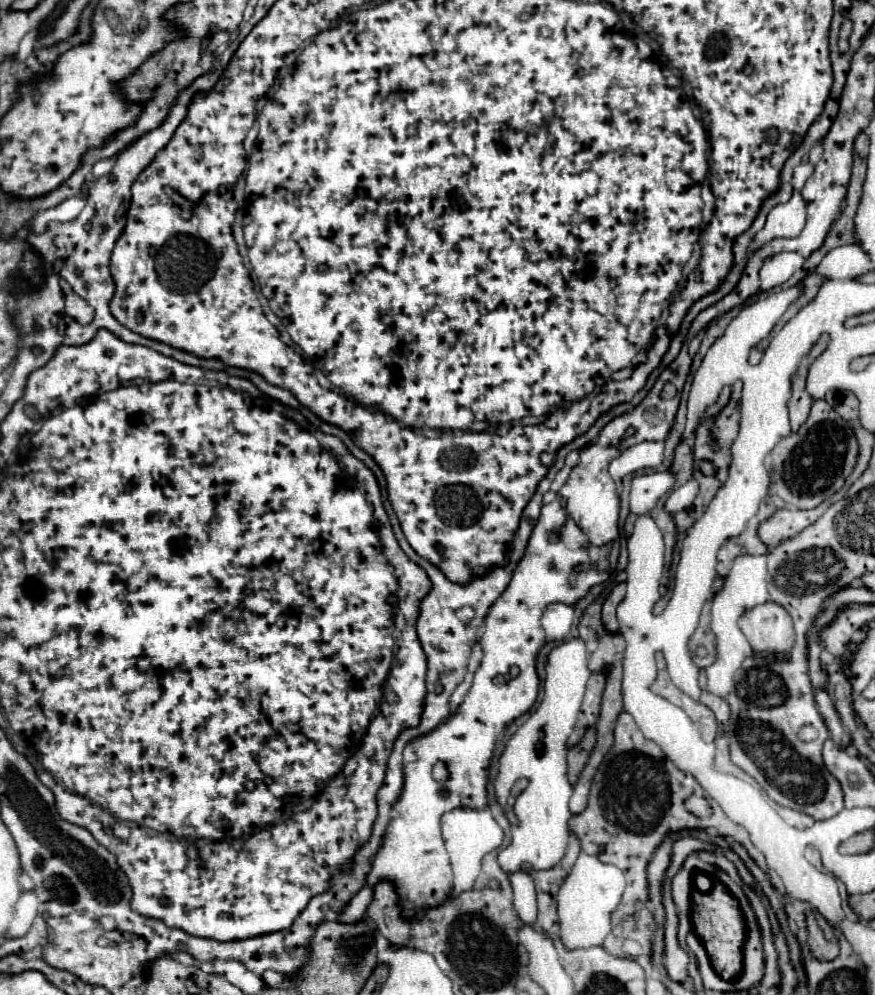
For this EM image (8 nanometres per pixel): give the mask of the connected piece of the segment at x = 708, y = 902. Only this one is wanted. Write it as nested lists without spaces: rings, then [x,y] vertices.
[[[713,881],[711,891],[707,891],[707,893],[701,893],[699,889],[695,889],[691,893],[691,901],[693,901],[691,923],[693,923],[693,929],[699,937],[699,941],[707,949],[713,969],[723,979],[737,977],[743,967],[741,949],[743,949],[743,941],[745,941],[745,923],[743,923],[743,915],[741,915],[737,899],[725,889],[725,885],[721,881]]]

